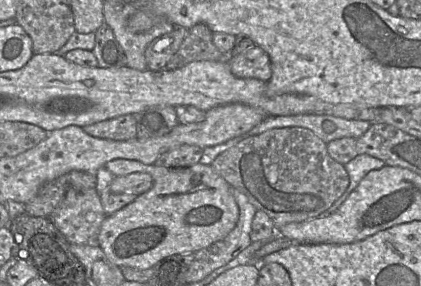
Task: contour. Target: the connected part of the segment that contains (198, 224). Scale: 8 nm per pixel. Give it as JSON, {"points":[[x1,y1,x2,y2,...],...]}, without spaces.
{"points":[[114,159,104,168,114,177,144,172,153,178,153,186,147,192,115,212,103,221,98,235,99,247,116,266,136,269,153,268,162,259,182,253,196,253,225,238,236,226,239,207,233,196,233,188,209,165,200,163,187,168,168,168,157,164,143,164,136,160]]}

